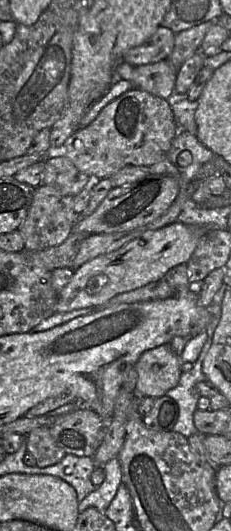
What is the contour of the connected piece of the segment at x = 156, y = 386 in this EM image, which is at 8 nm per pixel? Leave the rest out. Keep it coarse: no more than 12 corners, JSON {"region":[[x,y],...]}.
{"region":[[170,343],[144,352],[134,365],[134,393],[166,396],[182,363]]}

